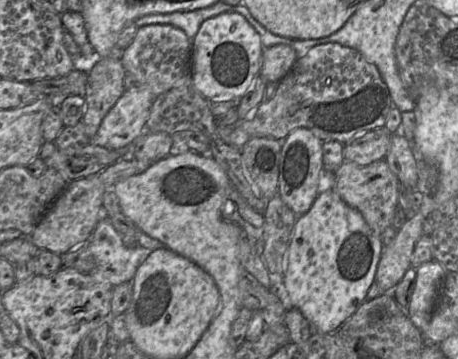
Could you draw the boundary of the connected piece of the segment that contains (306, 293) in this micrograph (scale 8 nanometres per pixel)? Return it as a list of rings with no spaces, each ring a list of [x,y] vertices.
[[[332,188],[318,194],[307,213],[298,216],[285,257],[283,283],[294,308],[297,308],[318,333],[336,332],[365,301],[375,280],[384,245],[362,214],[349,206]]]

